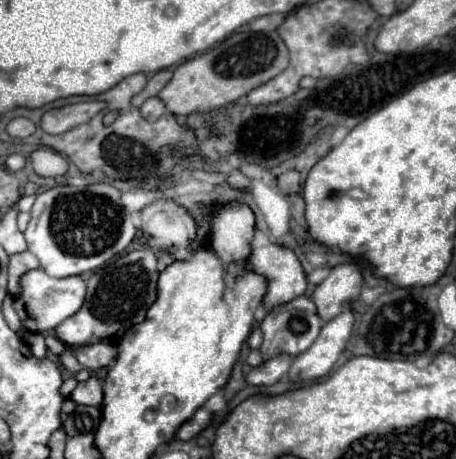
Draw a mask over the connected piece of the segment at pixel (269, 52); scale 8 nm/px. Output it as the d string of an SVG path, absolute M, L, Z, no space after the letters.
M243 30L215 48L179 64L169 84L159 92L167 110L175 116L189 116L193 112L207 114L229 106L237 98L249 94L257 86L269 82L289 64L289 50L277 32L251 32Z

